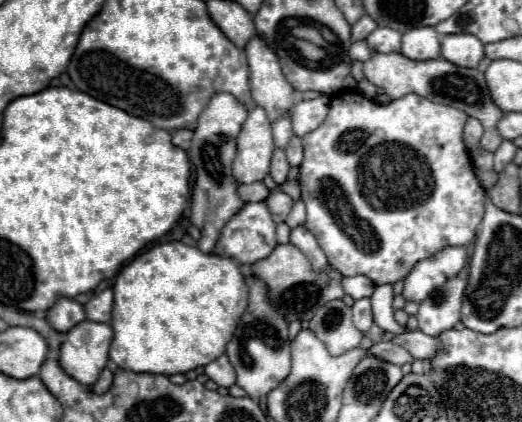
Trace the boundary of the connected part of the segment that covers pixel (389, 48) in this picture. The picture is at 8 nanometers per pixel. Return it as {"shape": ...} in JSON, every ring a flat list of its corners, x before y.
{"shape":[[377,27,365,41,373,51,393,53,393,51,399,51,401,47,401,33,391,31,389,27]]}

